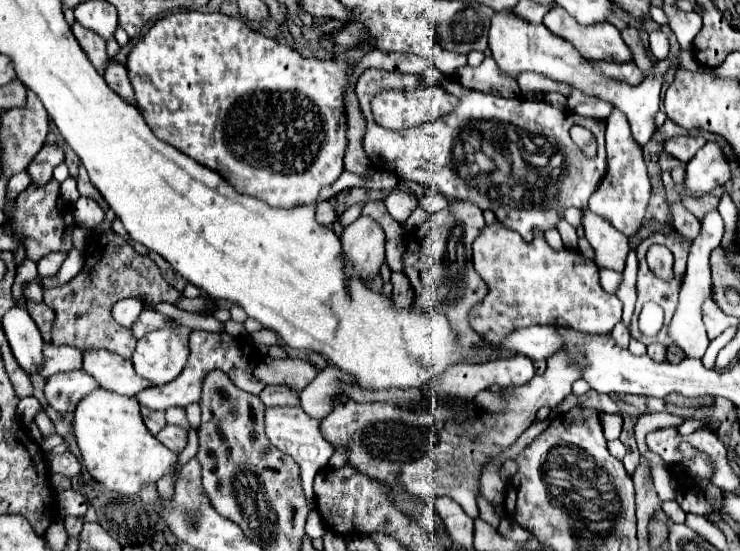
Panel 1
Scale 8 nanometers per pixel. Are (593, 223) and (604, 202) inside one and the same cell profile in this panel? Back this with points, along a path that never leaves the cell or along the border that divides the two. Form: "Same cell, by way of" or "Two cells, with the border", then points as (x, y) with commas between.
Two cells, with the border (587, 206), (589, 210), (595, 211), (598, 215), (608, 219), (614, 227), (618, 228), (618, 231), (621, 231), (629, 238)

